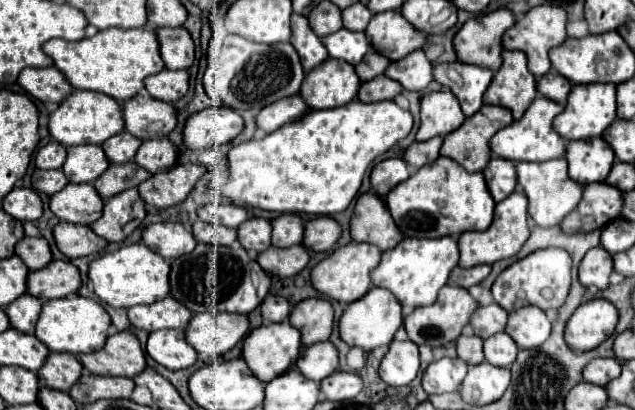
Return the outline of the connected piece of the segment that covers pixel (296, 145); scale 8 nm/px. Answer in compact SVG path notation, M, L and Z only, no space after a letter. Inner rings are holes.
M358 99L348 105L326 109L326 111L308 111L302 119L286 123L274 133L268 133L264 139L252 139L240 143L228 151L230 177L222 189L222 195L234 205L258 207L274 213L308 213L308 215L332 215L344 211L356 197L364 173L370 163L392 149L400 139L412 131L412 115L404 111L394 101L382 103L362 103Z

